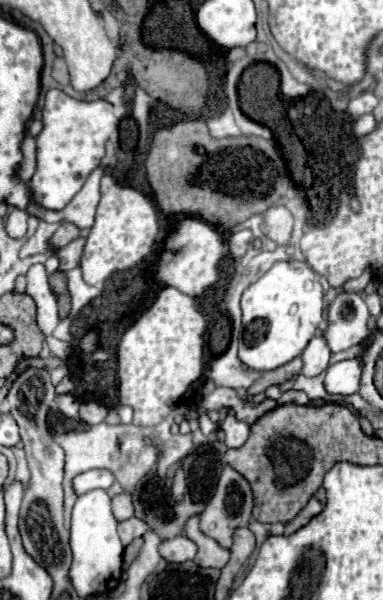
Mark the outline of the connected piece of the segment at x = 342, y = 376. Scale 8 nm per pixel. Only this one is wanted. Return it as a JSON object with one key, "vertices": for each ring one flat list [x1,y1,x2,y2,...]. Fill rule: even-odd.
{"vertices":[[358,358,336,362,326,370,324,388,328,394,354,394,360,386,362,364]]}

